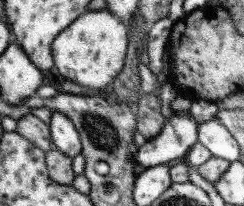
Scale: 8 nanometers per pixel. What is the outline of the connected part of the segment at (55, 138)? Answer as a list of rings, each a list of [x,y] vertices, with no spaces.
[[[51,111],[49,122],[49,138],[56,150],[68,157],[74,157],[80,153],[80,140],[78,132],[73,128],[72,122],[57,111]]]

